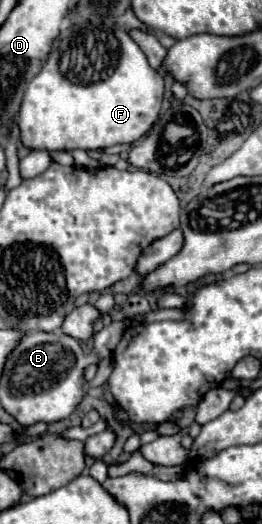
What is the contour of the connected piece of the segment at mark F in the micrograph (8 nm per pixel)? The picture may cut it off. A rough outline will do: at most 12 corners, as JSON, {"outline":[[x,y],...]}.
{"outline":[[120,25],[70,31],[18,113],[28,149],[108,149],[164,75]]}

